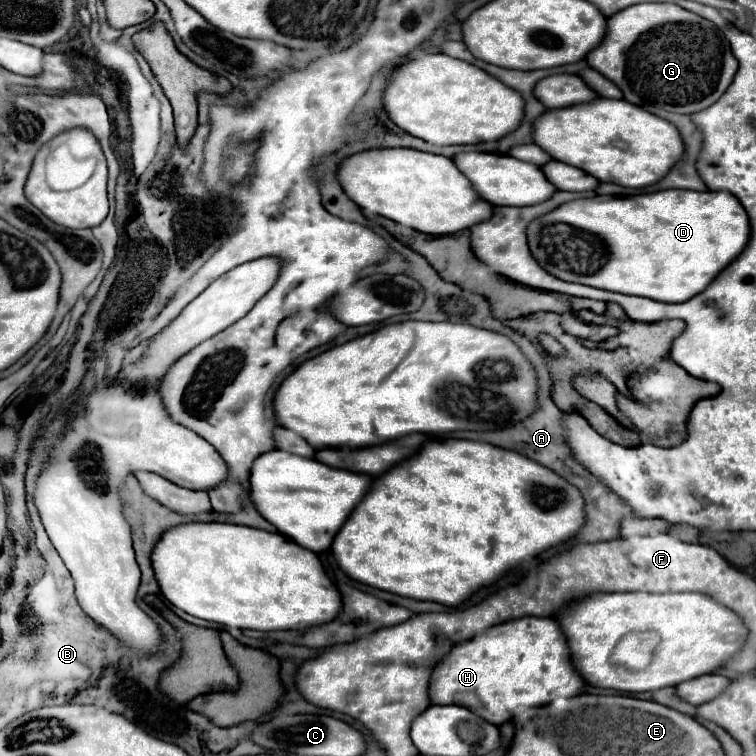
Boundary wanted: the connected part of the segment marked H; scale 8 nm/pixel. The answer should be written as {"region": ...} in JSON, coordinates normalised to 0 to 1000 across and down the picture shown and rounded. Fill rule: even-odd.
{"region":[[[688,816],[646,829],[614,851],[603,851],[598,864],[577,880],[577,888],[571,888],[566,919],[574,933],[611,933],[635,946],[640,954],[664,959],[675,954],[677,940],[688,935],[712,935],[738,922],[762,922],[772,917],[772,906],[775,901],[759,888],[754,877],[754,861],[738,824],[730,816]]]}

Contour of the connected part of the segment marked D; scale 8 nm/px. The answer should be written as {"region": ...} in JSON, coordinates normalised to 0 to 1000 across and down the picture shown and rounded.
{"region":[[[881,250],[881,253],[865,253],[865,255],[847,255],[847,258],[833,258],[833,261],[775,261],[775,263],[759,263],[751,266],[741,274],[735,274],[733,279],[709,287],[696,306],[698,313],[698,327],[706,337],[706,343],[728,361],[735,364],[738,369],[754,372],[754,374],[767,374],[767,377],[780,377],[788,382],[799,382],[799,385],[812,385],[812,388],[825,388],[825,390],[841,390],[841,393],[857,393],[857,396],[868,396],[868,398],[878,398],[878,401],[905,401],[910,398],[915,390],[923,390],[926,385],[931,385],[931,380],[937,380],[942,374],[942,369],[960,353],[968,348],[968,343],[974,343],[974,337],[979,337],[979,332],[987,327],[989,321],[989,311],[992,311],[992,295],[989,295],[989,284],[984,279],[984,274],[979,271],[979,266],[966,258],[963,253],[905,253],[905,250]]]}

